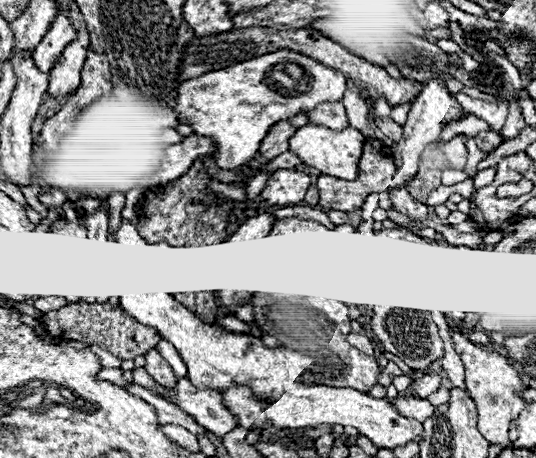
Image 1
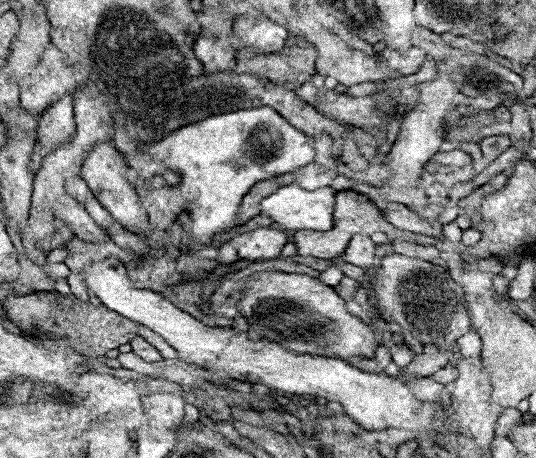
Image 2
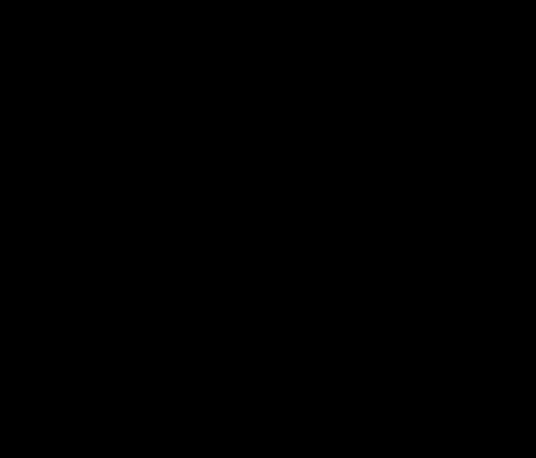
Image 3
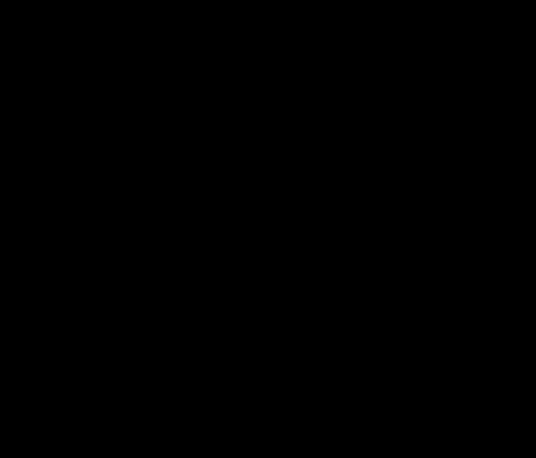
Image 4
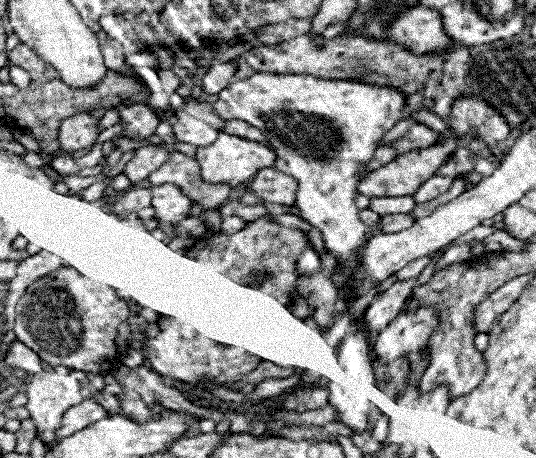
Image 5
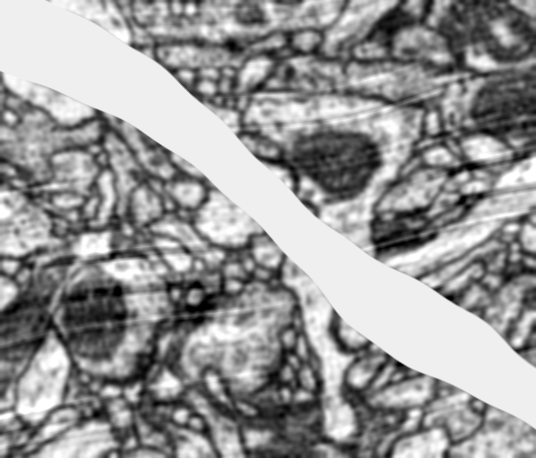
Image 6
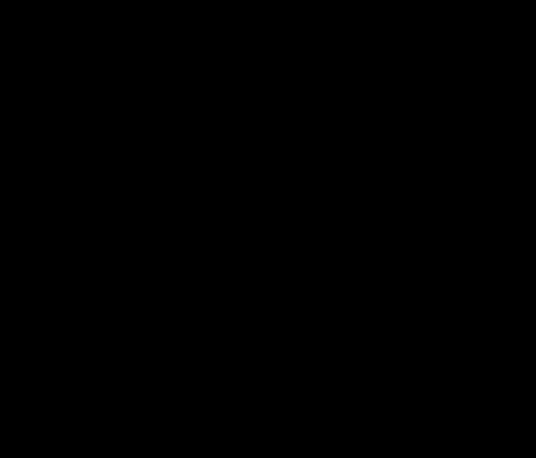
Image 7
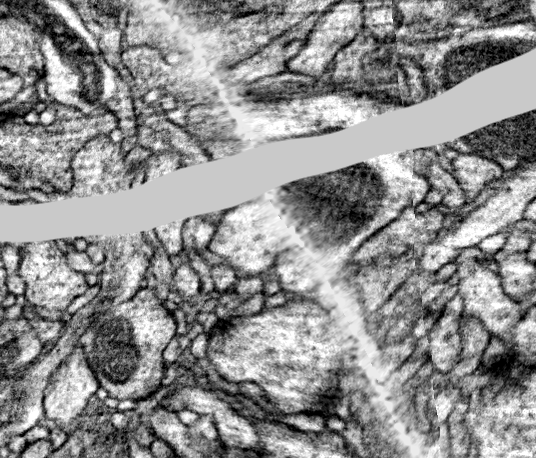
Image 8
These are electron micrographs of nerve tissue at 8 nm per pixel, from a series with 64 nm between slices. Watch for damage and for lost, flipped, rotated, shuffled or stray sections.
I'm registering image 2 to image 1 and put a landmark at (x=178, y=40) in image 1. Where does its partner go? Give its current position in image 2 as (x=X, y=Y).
(x=185, y=79)

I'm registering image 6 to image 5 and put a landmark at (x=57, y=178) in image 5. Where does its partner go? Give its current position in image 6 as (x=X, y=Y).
(x=55, y=209)

